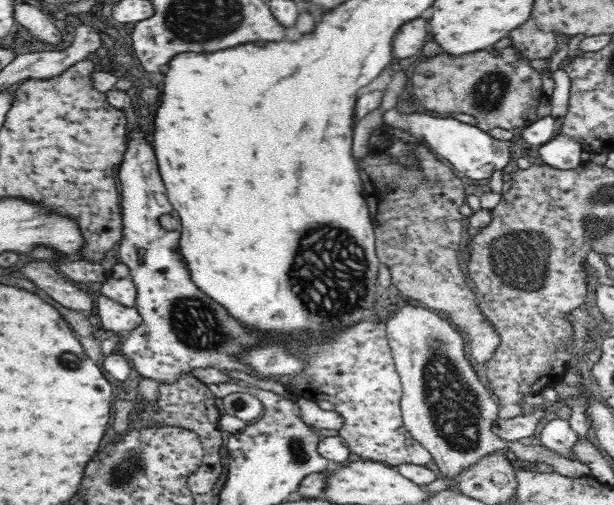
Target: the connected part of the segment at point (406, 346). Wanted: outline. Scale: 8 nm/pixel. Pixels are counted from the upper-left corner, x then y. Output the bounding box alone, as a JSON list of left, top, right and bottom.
[386,305,592,479]

